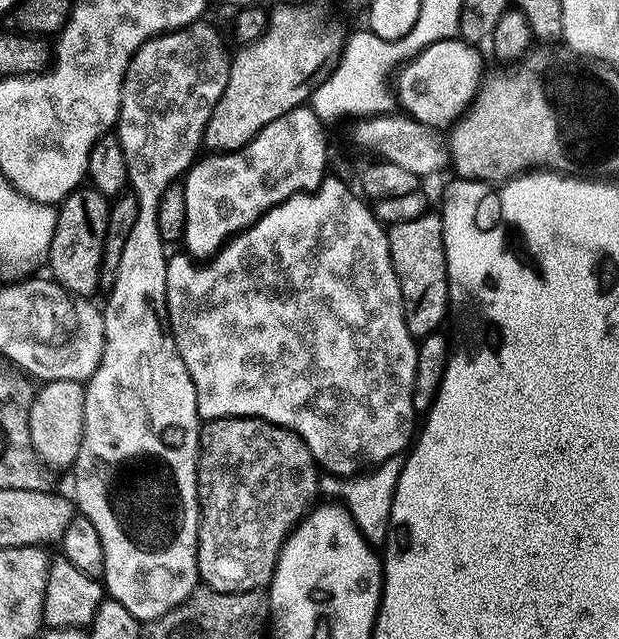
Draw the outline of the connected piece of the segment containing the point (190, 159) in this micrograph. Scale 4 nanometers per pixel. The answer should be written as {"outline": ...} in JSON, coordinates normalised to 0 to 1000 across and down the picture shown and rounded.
{"outline":[[[334,31],[313,34],[310,41],[300,41],[291,47],[278,47],[275,53],[255,53],[252,59],[242,59],[215,88],[208,106],[202,113],[202,125],[195,138],[195,175],[189,192],[189,214],[195,225],[195,238],[202,238],[202,257],[205,258],[205,282],[210,302],[221,307],[221,346],[215,351],[215,363],[208,363],[202,376],[202,390],[195,394],[195,413],[186,427],[186,443],[176,451],[179,460],[173,474],[165,474],[166,487],[166,549],[163,551],[163,570],[157,570],[157,582],[142,592],[137,599],[137,651],[136,679],[131,682],[131,701],[121,715],[118,740],[121,740],[121,773],[118,784],[126,803],[142,811],[150,826],[163,839],[163,851],[170,858],[170,895],[165,912],[171,928],[189,945],[208,951],[215,964],[226,975],[246,973],[258,967],[267,958],[273,958],[286,945],[292,945],[309,930],[313,930],[321,911],[321,890],[318,889],[318,833],[321,831],[321,778],[318,776],[318,732],[321,731],[321,668],[325,656],[318,638],[318,620],[312,607],[312,595],[305,588],[305,576],[299,576],[299,563],[283,543],[283,527],[267,509],[270,488],[270,471],[267,469],[267,426],[270,424],[270,407],[273,402],[271,387],[260,372],[258,358],[254,357],[254,329],[267,297],[276,290],[288,286],[300,274],[312,255],[318,250],[328,228],[328,208],[331,194],[338,194],[338,182],[344,182],[344,169],[351,169],[351,156],[357,156],[357,144],[363,144],[363,131],[370,131],[370,106],[373,105],[375,86],[367,85],[367,72],[360,59],[334,36]]]}

